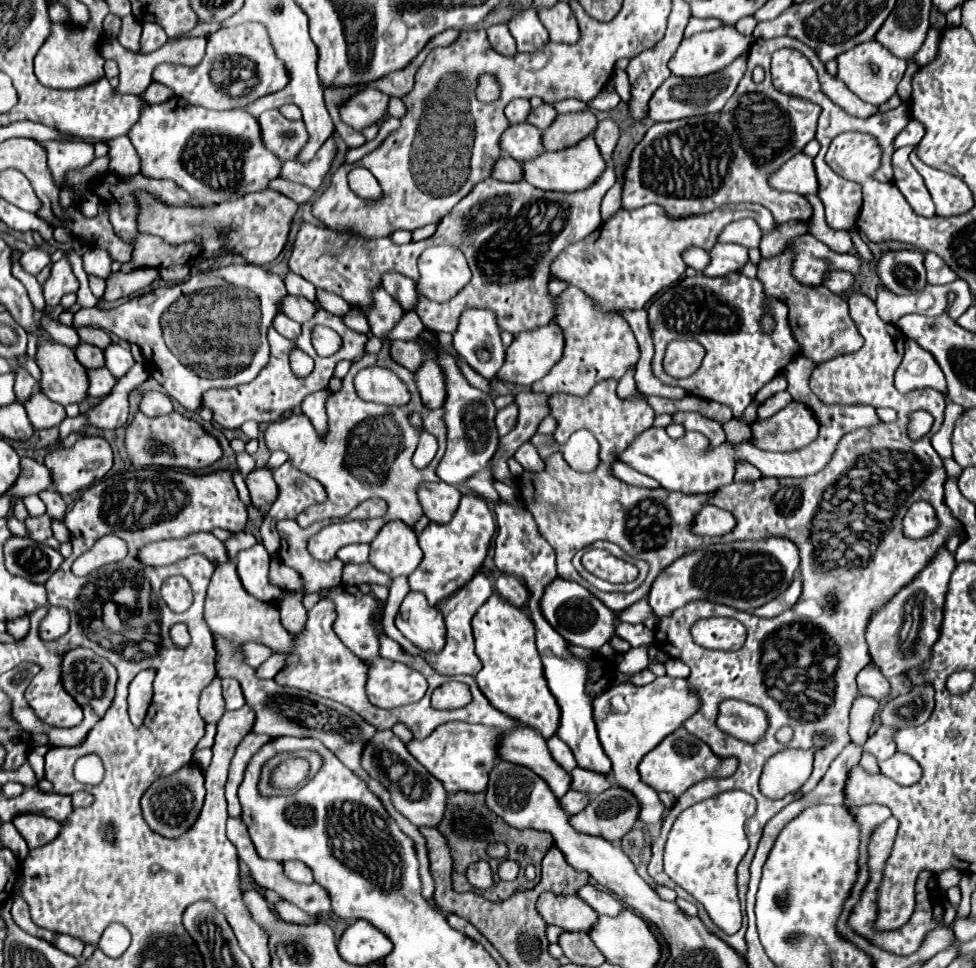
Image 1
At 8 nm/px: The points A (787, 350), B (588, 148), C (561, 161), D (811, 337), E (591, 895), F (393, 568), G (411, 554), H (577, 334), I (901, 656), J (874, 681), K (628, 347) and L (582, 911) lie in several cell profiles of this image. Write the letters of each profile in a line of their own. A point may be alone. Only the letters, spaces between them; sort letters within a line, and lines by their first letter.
A
B C
D
E
F G
H K
I
J
L

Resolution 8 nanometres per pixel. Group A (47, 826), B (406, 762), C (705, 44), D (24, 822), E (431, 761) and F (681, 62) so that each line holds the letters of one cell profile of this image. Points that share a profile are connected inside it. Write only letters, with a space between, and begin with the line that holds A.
A D
B
C F
E

